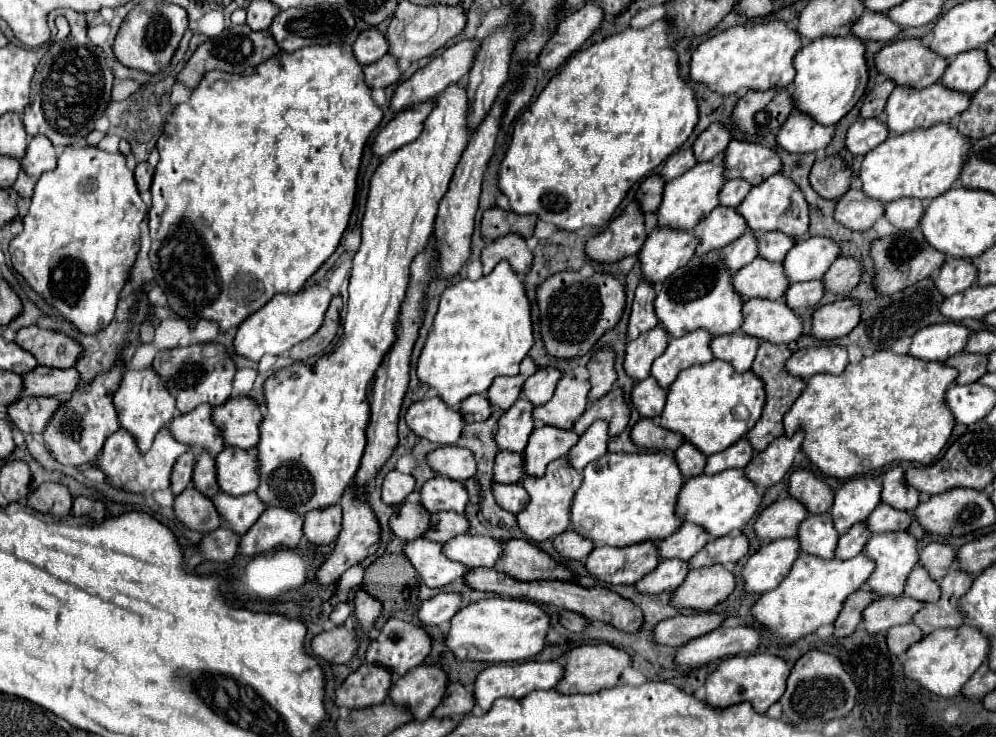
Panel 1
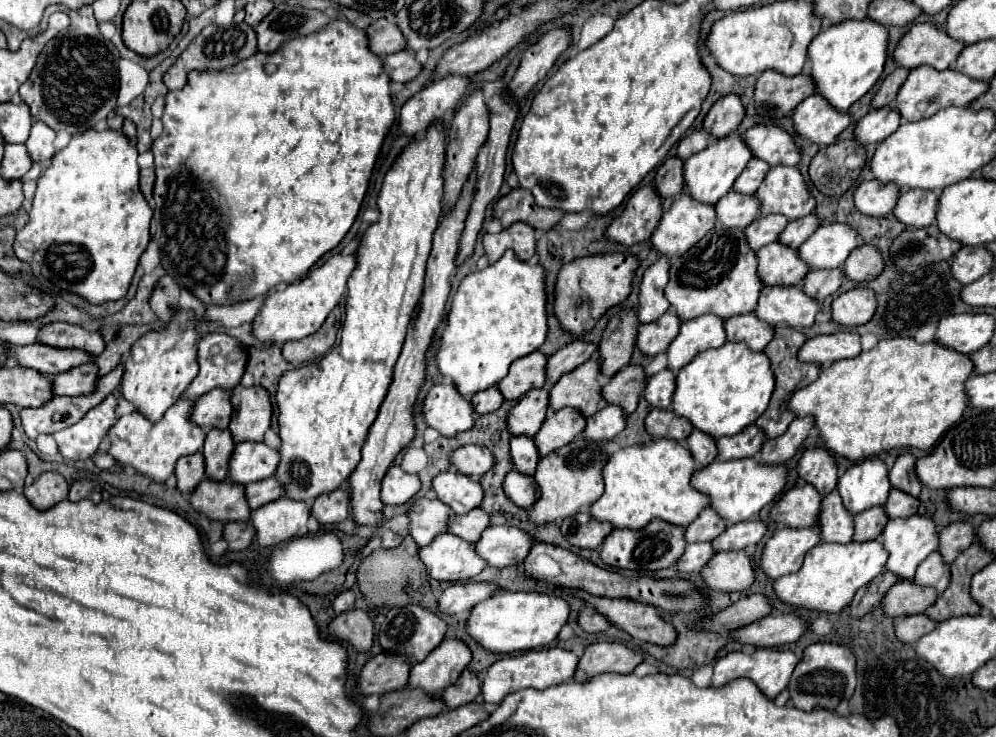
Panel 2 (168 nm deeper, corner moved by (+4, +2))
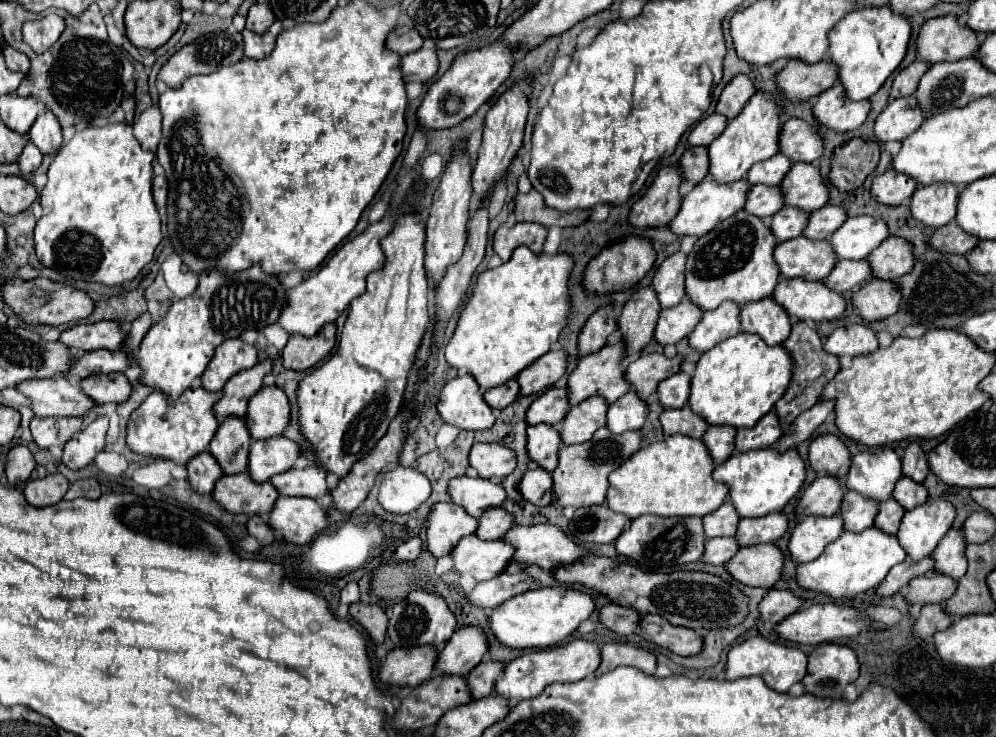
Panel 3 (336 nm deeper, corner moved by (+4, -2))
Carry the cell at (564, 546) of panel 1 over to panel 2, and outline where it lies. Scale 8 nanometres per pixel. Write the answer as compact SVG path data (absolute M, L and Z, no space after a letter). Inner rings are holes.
M579 511L561 523L561 533L567 541L581 549L597 549L611 531L611 523L597 521L587 511Z

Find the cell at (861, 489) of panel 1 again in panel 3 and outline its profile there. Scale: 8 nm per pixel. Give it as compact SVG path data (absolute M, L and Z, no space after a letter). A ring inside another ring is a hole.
M893 449L857 453L847 473L847 489L867 495L867 499L887 501L901 477L901 459Z

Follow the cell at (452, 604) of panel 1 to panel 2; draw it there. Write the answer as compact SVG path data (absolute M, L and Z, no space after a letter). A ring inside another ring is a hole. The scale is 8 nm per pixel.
M463 581L447 587L439 597L439 611L447 615L463 613L473 609L479 601L489 599L493 593L499 591L495 583L477 583L477 581Z

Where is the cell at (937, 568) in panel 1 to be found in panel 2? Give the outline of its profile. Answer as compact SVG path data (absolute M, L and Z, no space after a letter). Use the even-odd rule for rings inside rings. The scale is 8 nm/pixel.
M955 521L941 531L939 553L943 555L945 563L953 563L953 559L965 551L971 543L977 541L977 529L969 521Z

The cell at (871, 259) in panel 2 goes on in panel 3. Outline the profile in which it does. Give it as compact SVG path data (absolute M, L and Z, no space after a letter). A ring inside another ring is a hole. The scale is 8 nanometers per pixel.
M887 237L875 251L871 251L867 261L871 263L871 277L893 281L911 271L911 245L901 237Z

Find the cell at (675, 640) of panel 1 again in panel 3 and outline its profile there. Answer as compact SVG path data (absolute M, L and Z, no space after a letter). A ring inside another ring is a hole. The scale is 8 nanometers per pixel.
M767 591L765 597L759 603L759 613L763 621L771 621L771 625L777 625L779 621L783 621L787 615L795 613L799 609L803 601L797 599L793 593L789 591Z

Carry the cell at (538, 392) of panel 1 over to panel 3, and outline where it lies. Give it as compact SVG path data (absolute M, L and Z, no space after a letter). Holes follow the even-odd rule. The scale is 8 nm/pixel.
M601 307L597 313L593 313L579 335L579 345L577 345L579 359L589 353L597 353L601 347L605 347L607 337L615 329L617 329L617 321L615 321L613 307Z

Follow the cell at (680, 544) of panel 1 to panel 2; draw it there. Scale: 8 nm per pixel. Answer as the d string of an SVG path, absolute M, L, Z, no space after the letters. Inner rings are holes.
M713 507L703 509L701 515L687 527L685 539L687 543L697 543L697 541L713 541L719 533L727 529L727 521L715 513Z

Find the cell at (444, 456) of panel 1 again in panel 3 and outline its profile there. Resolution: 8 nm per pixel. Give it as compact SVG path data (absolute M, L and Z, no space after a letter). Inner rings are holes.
M475 443L469 453L469 465L483 479L503 479L515 469L515 453L499 443Z

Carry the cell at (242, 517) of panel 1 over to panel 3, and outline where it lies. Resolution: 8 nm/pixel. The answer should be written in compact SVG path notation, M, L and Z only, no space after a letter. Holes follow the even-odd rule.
M317 465L305 469L289 469L269 479L269 483L287 497L321 497L329 493L325 483L325 471Z

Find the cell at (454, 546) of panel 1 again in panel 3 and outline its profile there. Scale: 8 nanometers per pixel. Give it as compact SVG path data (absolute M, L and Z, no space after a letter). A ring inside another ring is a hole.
M553 525L513 527L511 531L507 531L507 535L503 535L503 541L515 547L511 561L537 565L541 569L567 565L587 555L583 547L575 545L559 527Z

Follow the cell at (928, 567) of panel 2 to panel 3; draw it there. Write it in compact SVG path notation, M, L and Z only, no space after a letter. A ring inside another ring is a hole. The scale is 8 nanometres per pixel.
M951 529L943 541L937 545L937 549L931 553L933 559L933 571L947 575L951 579L963 577L967 571L967 559L965 559L965 543L959 529Z

